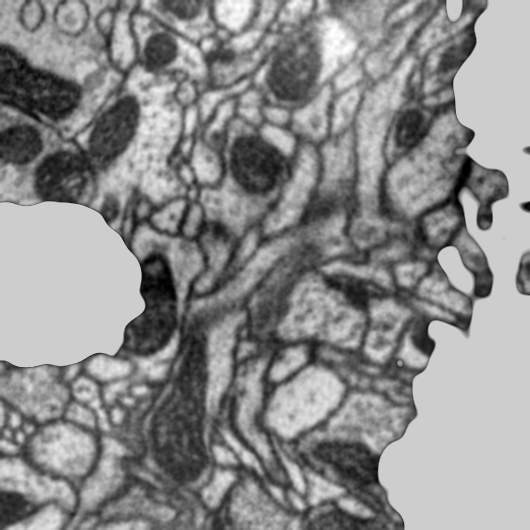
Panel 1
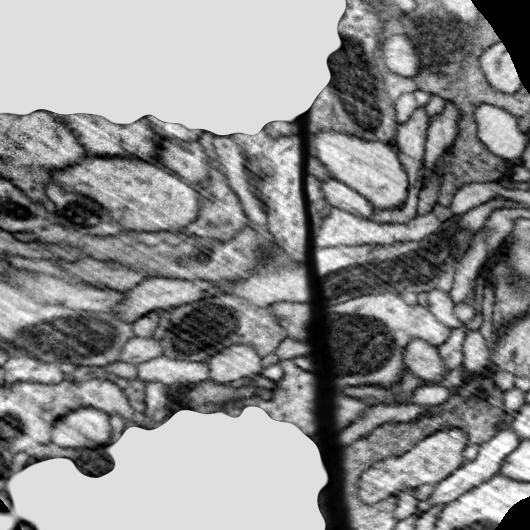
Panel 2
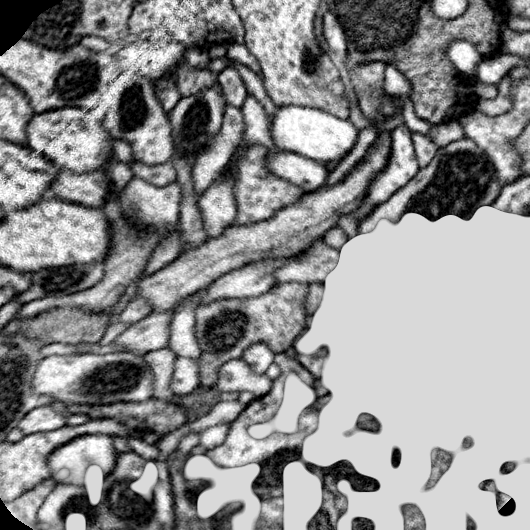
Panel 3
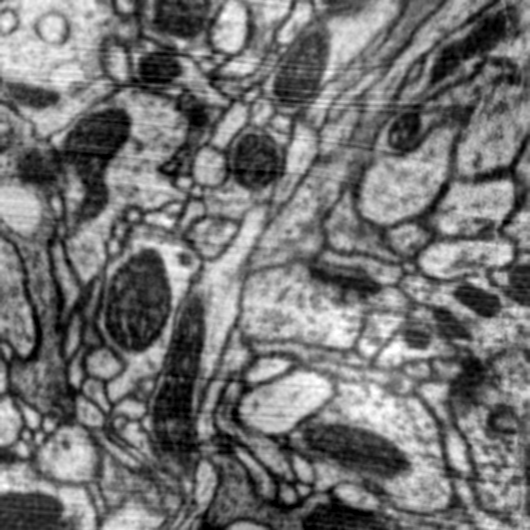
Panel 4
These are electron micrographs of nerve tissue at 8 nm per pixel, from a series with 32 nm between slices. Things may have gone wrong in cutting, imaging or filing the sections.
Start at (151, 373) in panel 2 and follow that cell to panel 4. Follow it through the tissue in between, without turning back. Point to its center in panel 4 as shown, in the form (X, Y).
(236, 118)

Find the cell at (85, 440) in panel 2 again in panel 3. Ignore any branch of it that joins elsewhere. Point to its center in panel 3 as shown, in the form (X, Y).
(80, 460)

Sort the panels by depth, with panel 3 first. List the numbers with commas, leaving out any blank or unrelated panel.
3, 1, 4, 2

